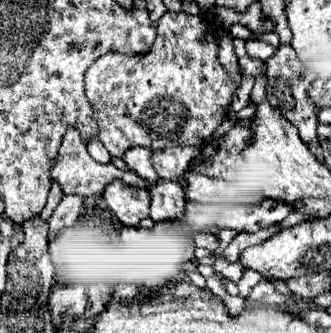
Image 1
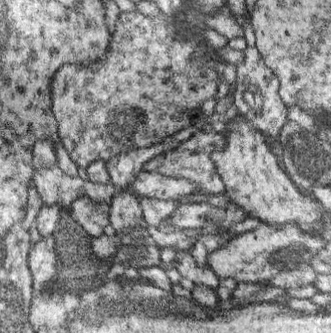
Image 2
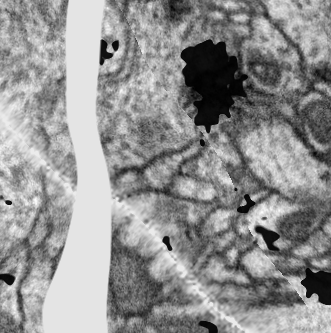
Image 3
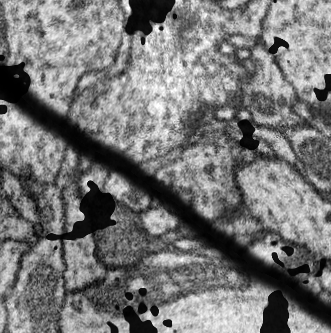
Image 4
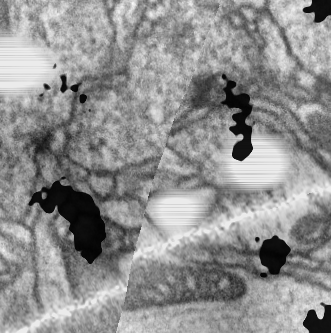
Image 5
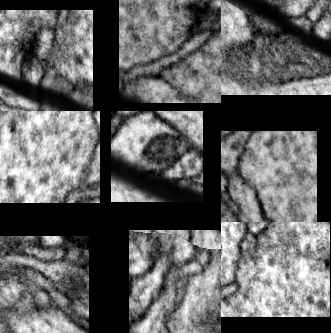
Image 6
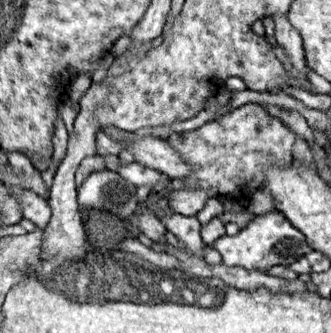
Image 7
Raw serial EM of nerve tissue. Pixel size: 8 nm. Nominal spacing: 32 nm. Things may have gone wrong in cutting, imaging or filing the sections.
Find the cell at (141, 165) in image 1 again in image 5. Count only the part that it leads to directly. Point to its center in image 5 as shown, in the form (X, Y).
(103, 185)

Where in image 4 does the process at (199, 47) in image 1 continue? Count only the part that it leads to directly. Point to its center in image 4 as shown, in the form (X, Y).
(173, 70)

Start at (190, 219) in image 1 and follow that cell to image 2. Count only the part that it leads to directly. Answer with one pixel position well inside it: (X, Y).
(157, 212)

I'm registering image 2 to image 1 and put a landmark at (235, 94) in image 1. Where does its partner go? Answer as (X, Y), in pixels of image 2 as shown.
(206, 98)

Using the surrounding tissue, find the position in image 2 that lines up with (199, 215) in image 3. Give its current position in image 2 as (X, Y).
(157, 212)

